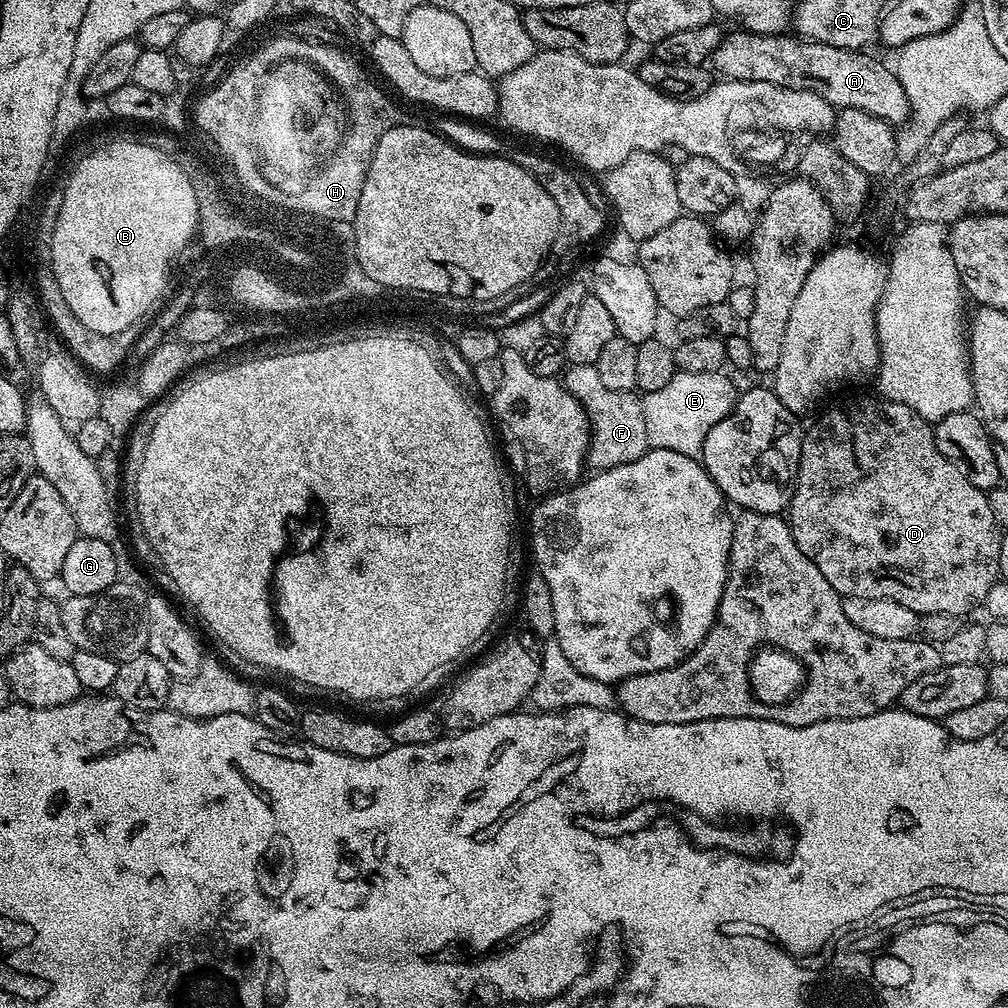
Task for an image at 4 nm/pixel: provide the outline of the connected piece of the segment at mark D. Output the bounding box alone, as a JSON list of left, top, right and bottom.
[786,398,1002,618]

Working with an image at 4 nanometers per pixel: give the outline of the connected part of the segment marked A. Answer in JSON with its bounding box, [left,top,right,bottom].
[711,30,909,126]

